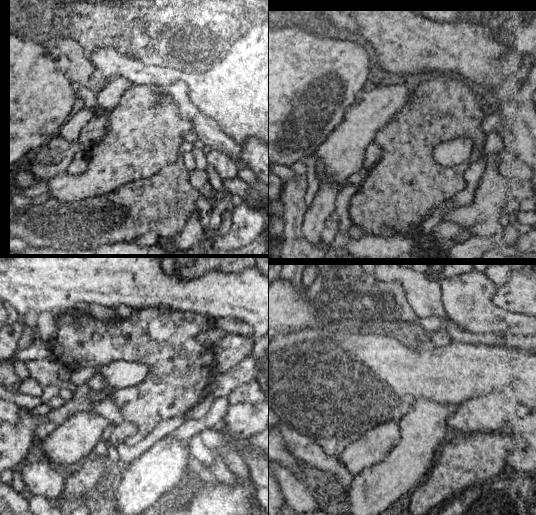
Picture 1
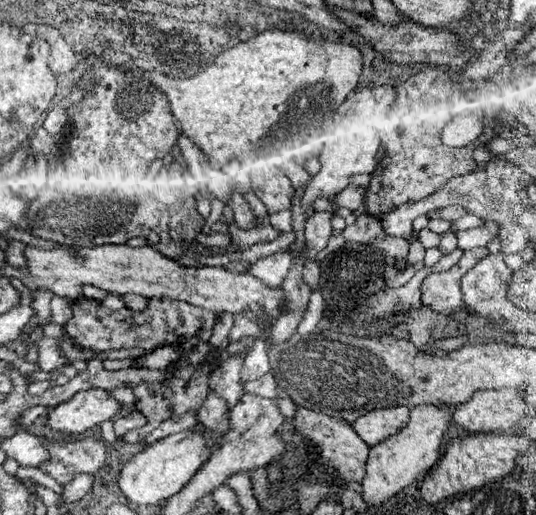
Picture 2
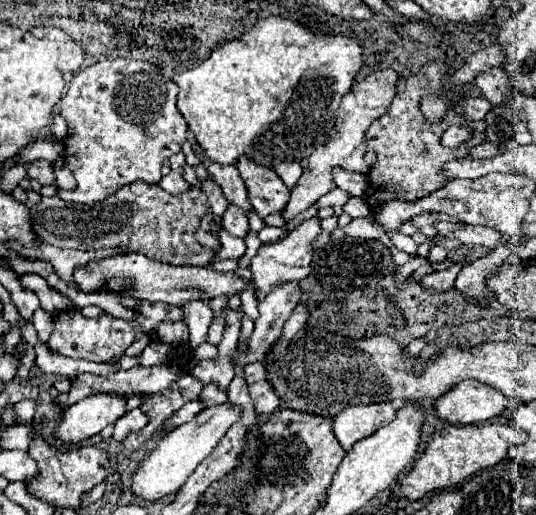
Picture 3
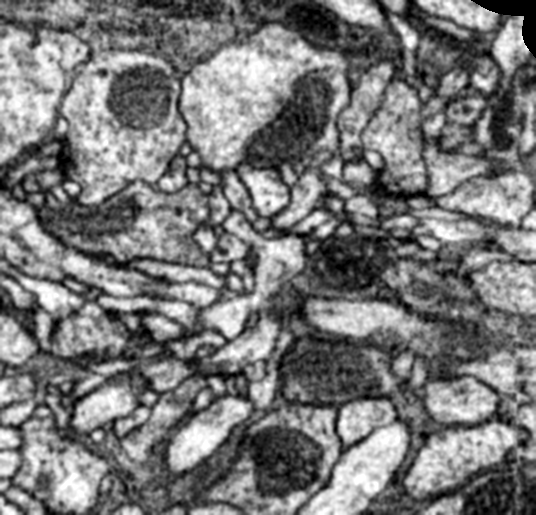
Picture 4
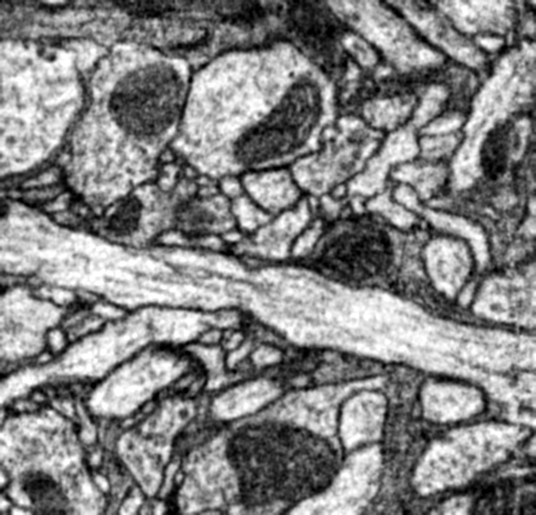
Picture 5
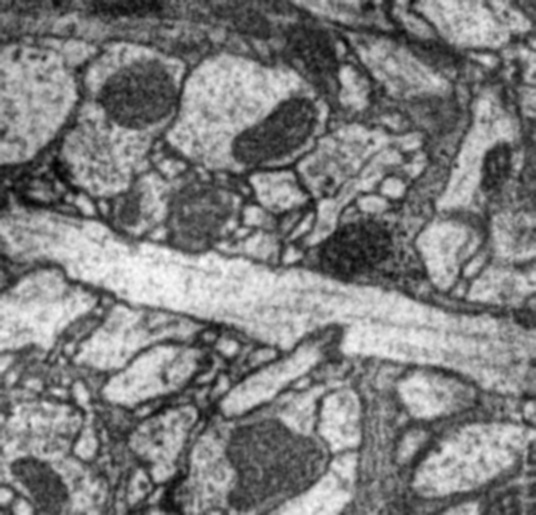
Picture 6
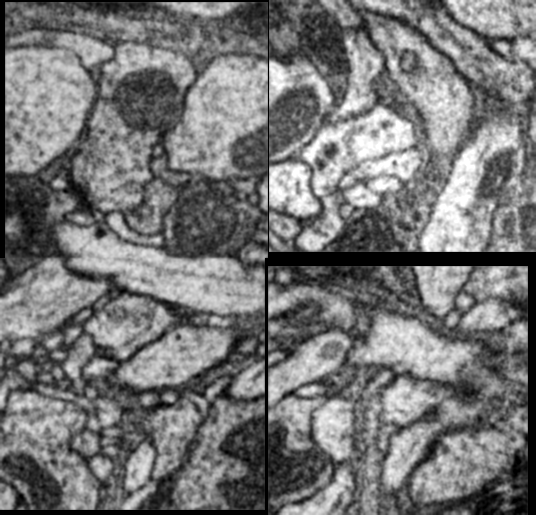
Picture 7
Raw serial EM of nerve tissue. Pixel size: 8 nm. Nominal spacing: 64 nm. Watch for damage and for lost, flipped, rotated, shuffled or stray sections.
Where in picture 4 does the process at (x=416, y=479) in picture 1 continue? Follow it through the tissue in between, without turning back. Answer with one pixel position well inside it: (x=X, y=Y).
(x=362, y=472)

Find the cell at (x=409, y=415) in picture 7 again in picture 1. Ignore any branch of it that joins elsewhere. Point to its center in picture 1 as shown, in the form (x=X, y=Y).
(x=486, y=413)

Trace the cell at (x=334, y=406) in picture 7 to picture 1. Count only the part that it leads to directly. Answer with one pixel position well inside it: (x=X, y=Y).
(x=371, y=449)

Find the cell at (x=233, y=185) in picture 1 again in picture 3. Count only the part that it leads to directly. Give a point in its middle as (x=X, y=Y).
(x=236, y=222)

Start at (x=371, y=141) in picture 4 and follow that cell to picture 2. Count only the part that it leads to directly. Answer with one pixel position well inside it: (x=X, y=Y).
(x=415, y=164)

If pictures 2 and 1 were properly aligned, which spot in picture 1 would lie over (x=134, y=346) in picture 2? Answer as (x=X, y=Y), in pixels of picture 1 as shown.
(x=123, y=357)

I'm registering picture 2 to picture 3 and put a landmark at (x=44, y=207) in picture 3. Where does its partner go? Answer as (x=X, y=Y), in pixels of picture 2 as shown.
(x=53, y=202)

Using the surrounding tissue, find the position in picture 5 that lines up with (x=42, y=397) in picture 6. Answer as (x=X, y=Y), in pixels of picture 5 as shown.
(x=38, y=405)

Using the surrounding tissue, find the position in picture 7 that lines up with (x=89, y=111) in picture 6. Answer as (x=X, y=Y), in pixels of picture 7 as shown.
(x=100, y=114)

